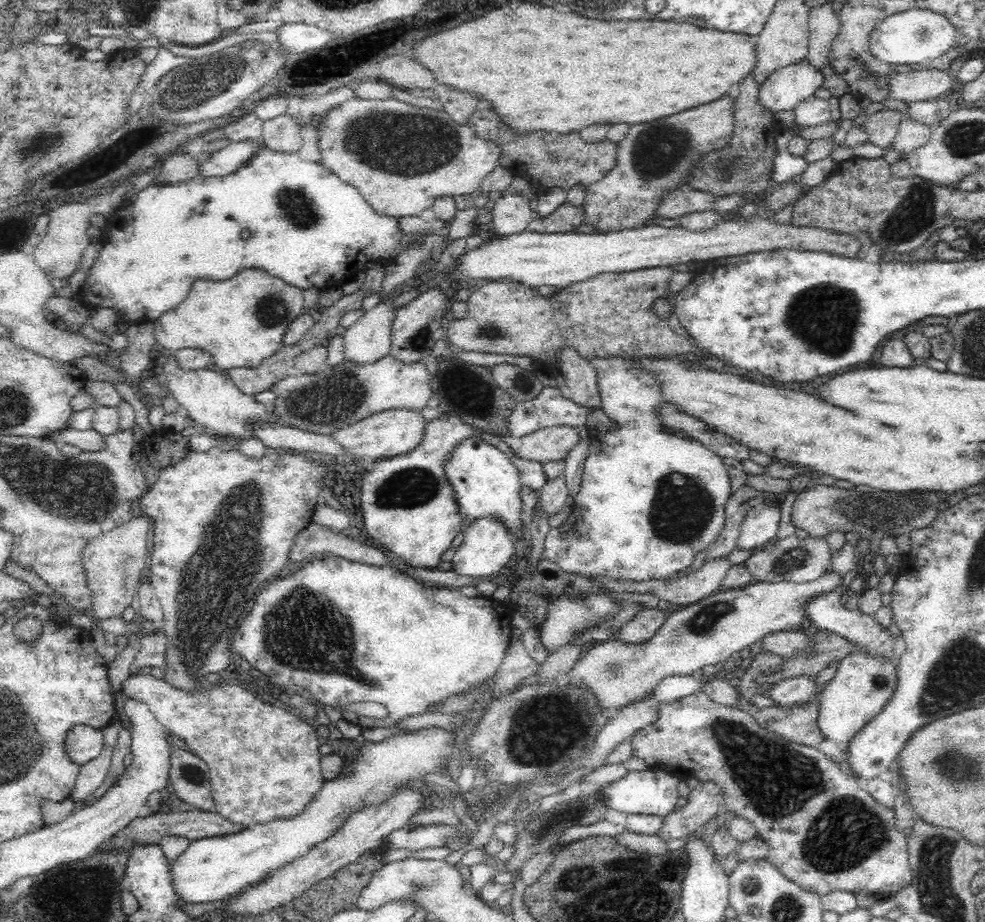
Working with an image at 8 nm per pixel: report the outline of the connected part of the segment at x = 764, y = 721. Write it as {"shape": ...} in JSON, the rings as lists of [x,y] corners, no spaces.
{"shape":[[[812,704],[798,709],[780,709],[769,707],[757,710],[752,719],[758,727],[796,744],[818,748],[823,741],[819,728],[816,727],[819,706]]]}

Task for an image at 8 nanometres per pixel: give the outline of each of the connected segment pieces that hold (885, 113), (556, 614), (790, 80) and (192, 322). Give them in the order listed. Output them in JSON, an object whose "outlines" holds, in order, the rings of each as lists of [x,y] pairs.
{"outlines":[[[[886,107],[867,117],[862,125],[868,135],[867,142],[878,148],[890,147],[904,117],[900,111]]],[[[592,592],[584,600],[558,598],[546,608],[546,620],[538,627],[540,642],[548,653],[566,646],[584,626],[601,621],[614,609],[615,604],[605,594],[597,592]]],[[[806,57],[775,70],[766,78],[758,90],[760,103],[774,113],[794,110],[799,102],[814,96],[814,93],[822,88],[822,84],[822,69]]],[[[243,270],[230,280],[210,282],[196,280],[192,284],[188,297],[177,308],[169,309],[164,315],[153,320],[153,337],[157,348],[175,353],[182,348],[197,348],[210,355],[211,362],[222,371],[231,368],[256,368],[265,358],[274,356],[283,346],[284,334],[298,316],[303,307],[304,294],[299,288],[288,286],[282,280],[266,272]]]]}

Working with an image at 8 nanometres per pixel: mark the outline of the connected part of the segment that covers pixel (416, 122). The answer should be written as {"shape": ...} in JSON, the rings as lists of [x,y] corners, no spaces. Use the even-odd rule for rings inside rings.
{"shape":[[[352,97],[342,102],[334,112],[320,124],[318,134],[320,142],[317,147],[322,155],[320,164],[326,166],[333,174],[346,184],[356,188],[372,204],[377,213],[388,216],[420,216],[439,197],[460,195],[475,196],[481,189],[482,182],[498,166],[502,157],[502,147],[488,139],[478,136],[467,124],[458,124],[446,111],[430,108],[414,108],[395,98],[388,100],[366,100]],[[368,160],[382,160],[382,164],[364,164]]]}

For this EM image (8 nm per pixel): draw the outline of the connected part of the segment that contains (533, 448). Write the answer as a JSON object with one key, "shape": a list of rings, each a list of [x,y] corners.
{"shape":[[[554,426],[536,430],[522,437],[520,448],[513,453],[522,460],[544,464],[564,459],[578,444],[578,429],[571,426]]]}

